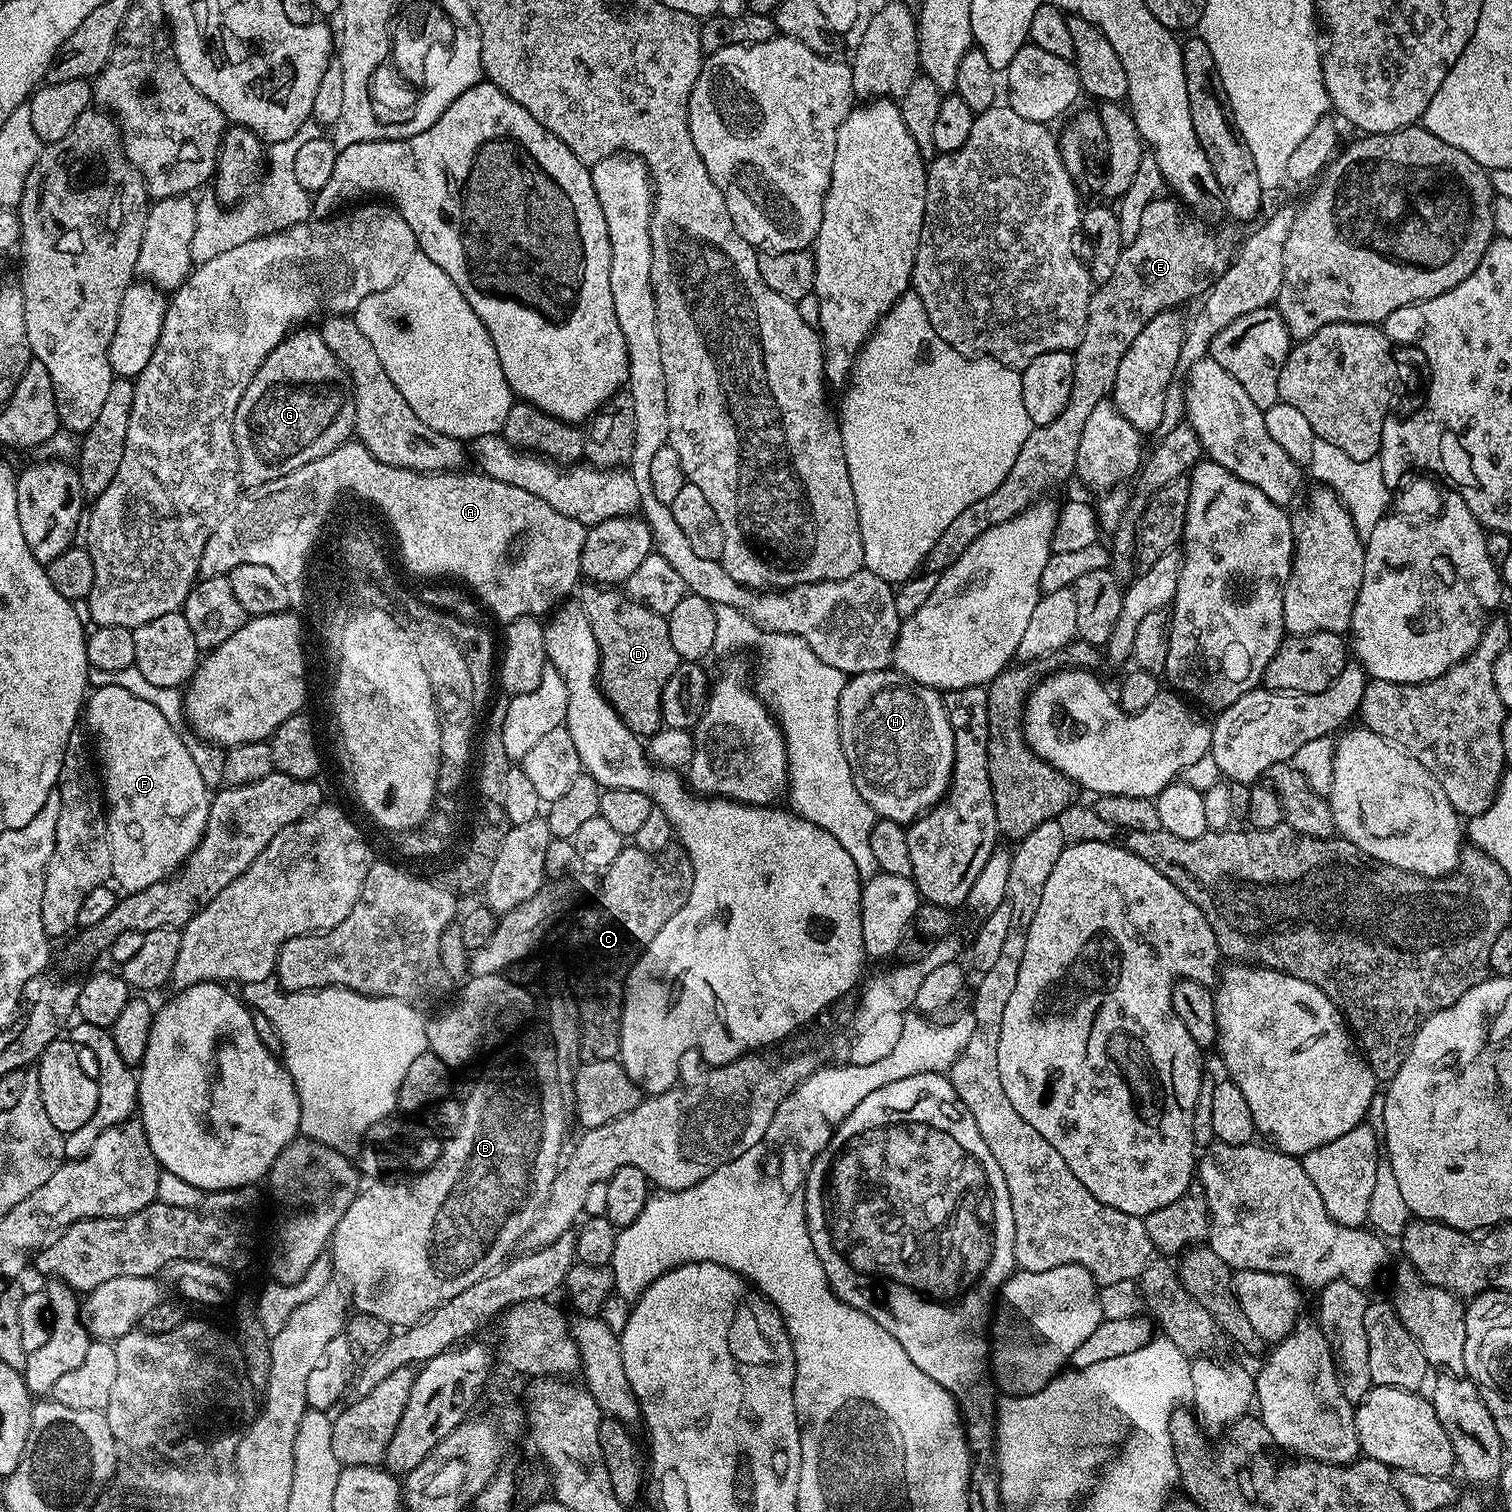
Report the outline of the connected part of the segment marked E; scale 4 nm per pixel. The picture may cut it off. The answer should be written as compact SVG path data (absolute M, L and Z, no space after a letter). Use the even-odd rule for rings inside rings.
M1161 198L1150 202L1142 210L1142 222L1138 225L1138 234L1134 242L1125 244L1118 258L1118 267L1114 274L1106 278L1104 284L1093 291L1088 307L1088 321L1080 339L1080 345L1074 349L1074 382L1070 390L1070 402L1066 410L1041 428L1033 427L1032 433L1022 442L1010 474L1002 478L1002 486L994 494L986 494L974 506L966 506L950 526L934 542L926 561L927 571L942 573L986 530L1002 526L1031 508L1041 499L1047 488L1060 484L1063 480L1072 480L1078 458L1078 441L1082 439L1082 430L1094 411L1094 406L1102 402L1111 393L1114 378L1118 378L1118 365L1122 363L1122 354L1130 350L1130 342L1142 334L1142 329L1150 318L1169 310L1179 309L1179 304L1187 300L1203 297L1208 289L1228 269L1234 259L1234 248L1228 245L1224 236L1219 236L1212 228L1203 224L1179 199Z

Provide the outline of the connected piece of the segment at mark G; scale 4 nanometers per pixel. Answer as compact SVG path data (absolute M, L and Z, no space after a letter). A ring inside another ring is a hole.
M308 326L301 327L299 330L293 330L289 332L288 339L281 342L281 344L268 355L266 362L262 362L262 366L254 374L250 386L246 386L246 390L238 402L238 410L234 414L234 446L238 446L240 483L245 489L259 490L265 486L271 485L273 482L283 481L284 476L290 474L294 470L298 470L298 466L306 466L306 462L314 462L318 458L330 454L330 450L347 444L349 440L353 439L355 431L356 403L354 402L352 380L348 376L348 371L342 366L342 362L338 358L334 358L330 346L326 346L326 342L322 342L319 331L312 329L311 332Z

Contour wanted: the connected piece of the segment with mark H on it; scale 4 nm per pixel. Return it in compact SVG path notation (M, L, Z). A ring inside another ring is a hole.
M895 670L858 673L845 683L842 698L838 698L838 726L844 753L853 764L854 786L877 817L907 826L944 799L952 783L956 751L952 723L946 718L944 697L937 689L907 680Z

